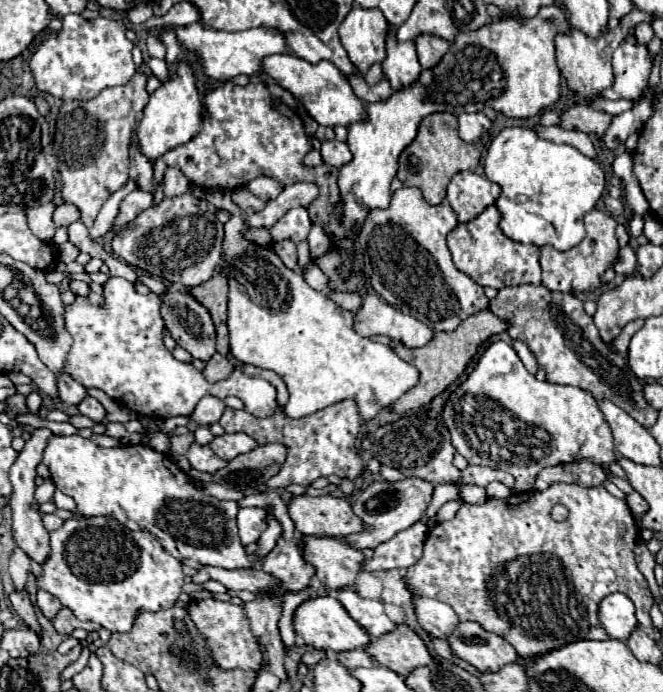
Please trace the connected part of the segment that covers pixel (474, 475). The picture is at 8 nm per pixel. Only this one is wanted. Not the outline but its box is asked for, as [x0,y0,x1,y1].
[461,466,513,488]

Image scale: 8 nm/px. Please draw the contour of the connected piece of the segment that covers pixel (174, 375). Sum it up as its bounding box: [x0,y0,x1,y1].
[65,278,277,418]

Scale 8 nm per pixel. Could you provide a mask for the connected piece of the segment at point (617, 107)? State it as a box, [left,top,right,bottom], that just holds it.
[591,98,633,116]

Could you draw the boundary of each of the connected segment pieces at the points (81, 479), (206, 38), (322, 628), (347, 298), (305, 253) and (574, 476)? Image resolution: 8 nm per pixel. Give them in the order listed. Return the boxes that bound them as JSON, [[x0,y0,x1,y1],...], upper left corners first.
[[43,434,261,570],[177,22,289,80],[295,596,371,652],[327,292,363,314],[293,242,311,272],[535,460,605,490]]

